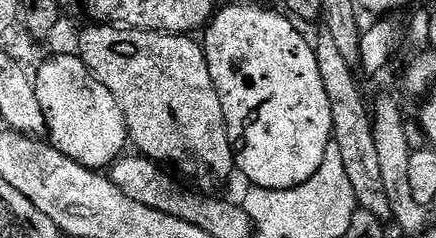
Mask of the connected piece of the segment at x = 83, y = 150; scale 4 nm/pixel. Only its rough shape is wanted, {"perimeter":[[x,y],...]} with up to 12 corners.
{"perimeter":[[78,54],[33,78],[50,142],[107,169],[129,140],[121,105]]}

